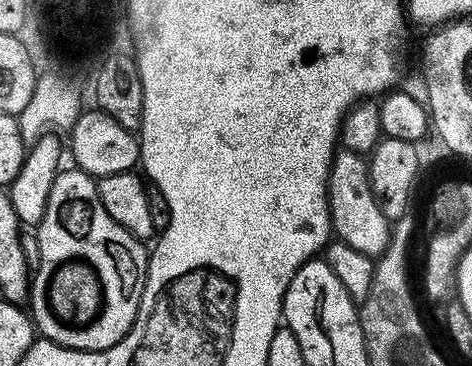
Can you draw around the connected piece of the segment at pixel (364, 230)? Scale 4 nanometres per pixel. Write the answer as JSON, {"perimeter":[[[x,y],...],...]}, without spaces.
{"perimeter":[[[343,150],[333,155],[332,169],[328,175],[328,209],[332,215],[332,231],[339,239],[373,258],[384,253],[392,237],[392,224],[386,214],[382,214],[374,198],[365,157]]]}

